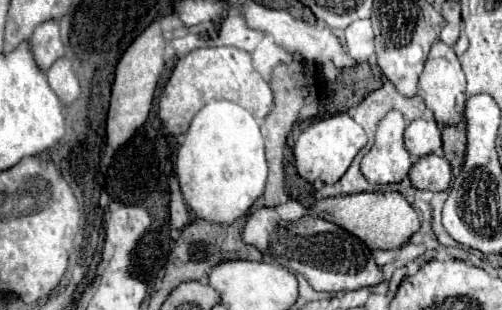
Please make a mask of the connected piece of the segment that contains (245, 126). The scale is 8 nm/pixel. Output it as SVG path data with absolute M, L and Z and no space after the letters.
M229 100L205 104L193 118L185 142L179 146L177 176L185 202L197 218L233 224L245 216L263 194L267 182L267 160L257 120L243 106Z

